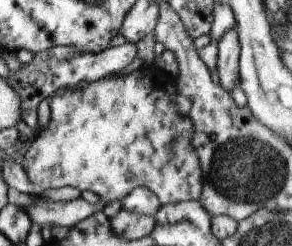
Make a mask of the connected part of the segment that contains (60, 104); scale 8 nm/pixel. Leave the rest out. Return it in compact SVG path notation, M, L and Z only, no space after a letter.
M137 69L126 75L115 74L113 77L109 76L79 87L60 87L53 95L49 95L48 101L50 103L51 121L49 121L49 125L41 130L33 139L31 147L29 147L22 157L23 161L20 163L29 181L31 181L33 185L36 185L37 190L42 191L44 189L72 185L80 189L81 192L87 191L87 189L93 191L93 193L99 195L104 204L122 200L126 195L129 195L133 189L137 189L137 187L147 187L147 189L151 189L161 202L161 205L187 200L199 201L199 199L201 199L204 182L201 181L201 161L199 161L199 157L197 157L197 153L195 153L195 149L193 149L193 123L191 123L191 117L189 115L183 117L178 113L176 106L178 93L174 90L171 83L167 85L146 83L142 82L141 77L141 70Z

